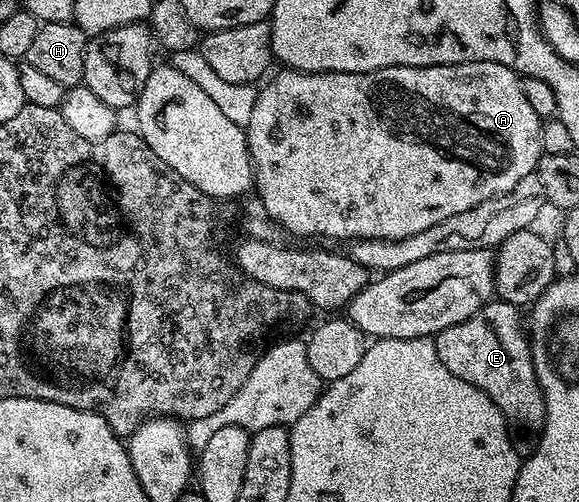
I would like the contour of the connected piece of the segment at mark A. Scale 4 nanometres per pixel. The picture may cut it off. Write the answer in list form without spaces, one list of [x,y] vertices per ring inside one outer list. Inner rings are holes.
[[[473,61],[472,63],[460,63],[459,65],[421,65],[420,67],[401,65],[400,67],[380,67],[380,71],[364,71],[363,73],[345,73],[344,71],[336,71],[335,73],[299,73],[297,69],[286,69],[281,72],[276,74],[274,78],[271,76],[265,82],[267,85],[261,86],[258,89],[256,107],[252,107],[252,119],[244,128],[246,130],[246,142],[250,148],[250,158],[254,160],[256,193],[262,196],[262,205],[266,208],[263,209],[265,216],[269,217],[272,221],[278,222],[285,232],[287,229],[288,232],[295,233],[298,237],[331,237],[332,240],[343,241],[343,243],[357,241],[358,239],[384,239],[385,241],[408,239],[408,235],[417,235],[419,231],[425,231],[426,228],[440,223],[440,219],[448,219],[460,211],[468,211],[468,207],[476,207],[476,203],[484,203],[490,197],[499,197],[508,191],[512,191],[512,187],[516,187],[516,183],[520,183],[520,179],[531,176],[537,170],[538,161],[543,155],[543,118],[538,117],[536,111],[528,103],[528,98],[522,86],[523,78],[515,73],[514,70],[509,69],[508,66],[501,65],[500,63]]]

